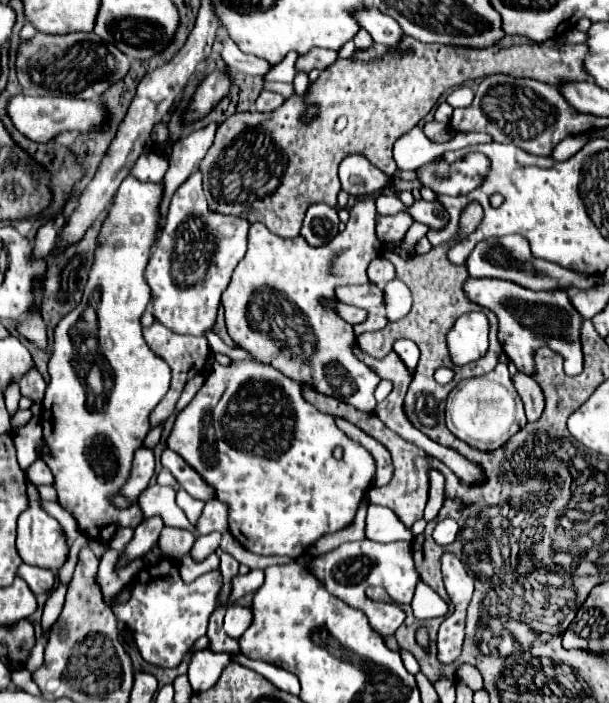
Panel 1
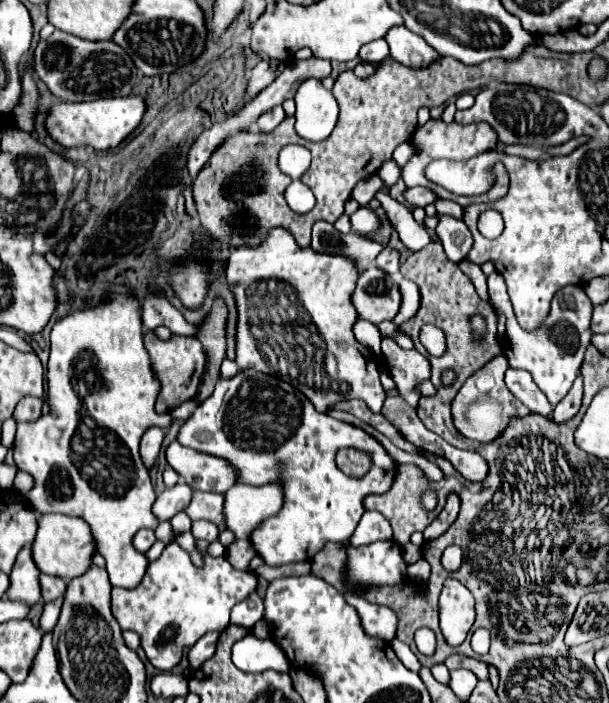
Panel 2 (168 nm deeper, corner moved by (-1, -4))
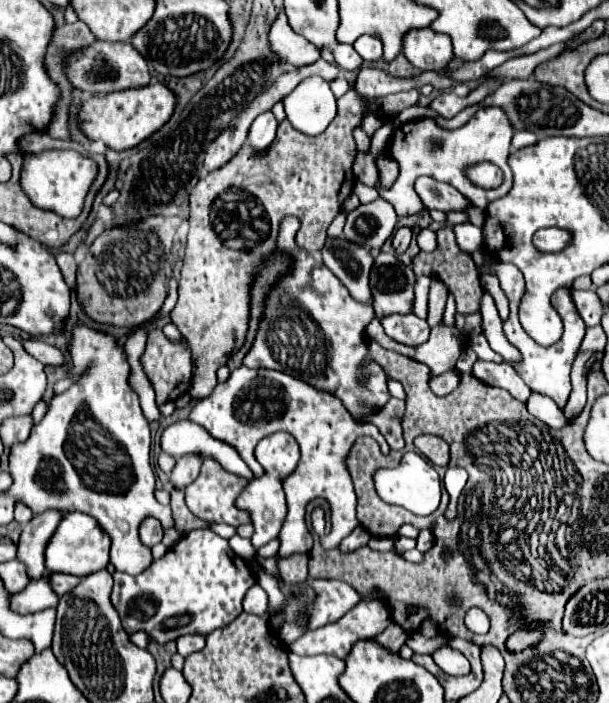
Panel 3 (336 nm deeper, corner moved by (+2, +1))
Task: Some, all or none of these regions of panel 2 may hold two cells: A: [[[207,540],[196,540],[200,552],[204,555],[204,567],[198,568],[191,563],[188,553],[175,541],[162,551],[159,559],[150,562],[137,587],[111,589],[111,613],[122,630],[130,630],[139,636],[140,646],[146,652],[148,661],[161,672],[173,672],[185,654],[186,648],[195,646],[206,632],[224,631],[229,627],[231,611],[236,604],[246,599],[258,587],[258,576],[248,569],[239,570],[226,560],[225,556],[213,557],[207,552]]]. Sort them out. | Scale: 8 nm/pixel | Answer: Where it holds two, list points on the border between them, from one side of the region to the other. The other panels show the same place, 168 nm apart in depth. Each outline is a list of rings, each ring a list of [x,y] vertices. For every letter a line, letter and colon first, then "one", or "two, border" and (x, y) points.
A: one

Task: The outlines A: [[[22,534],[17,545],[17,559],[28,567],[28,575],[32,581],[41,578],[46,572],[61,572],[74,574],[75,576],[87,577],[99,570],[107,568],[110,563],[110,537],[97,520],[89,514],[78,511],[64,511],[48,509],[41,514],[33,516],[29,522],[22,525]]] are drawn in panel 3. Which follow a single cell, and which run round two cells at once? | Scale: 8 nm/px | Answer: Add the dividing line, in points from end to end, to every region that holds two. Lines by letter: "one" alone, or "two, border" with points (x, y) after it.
A: two, border (64, 513), (45, 547), (44, 564), (47, 571)

